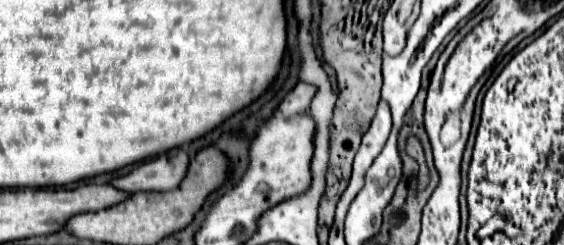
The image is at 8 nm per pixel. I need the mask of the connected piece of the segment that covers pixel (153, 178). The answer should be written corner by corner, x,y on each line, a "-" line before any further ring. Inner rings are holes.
174,148
146,164
140,164
130,174
112,180
112,186
126,192
166,192
180,186
188,170
190,158
182,148

